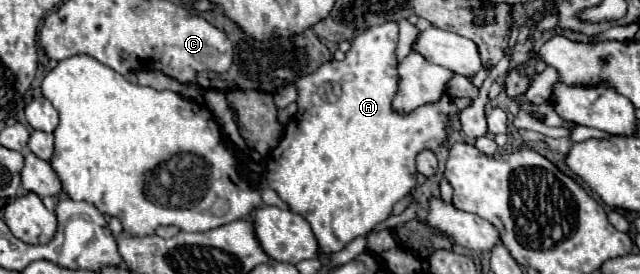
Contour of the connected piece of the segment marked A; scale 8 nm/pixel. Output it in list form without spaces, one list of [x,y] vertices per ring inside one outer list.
[[[385,22],[373,28],[367,28],[363,34],[353,38],[351,50],[343,62],[327,62],[317,72],[307,74],[297,80],[299,110],[287,122],[285,134],[271,152],[267,162],[267,184],[287,202],[289,210],[301,214],[309,224],[319,244],[319,254],[341,252],[353,238],[367,236],[373,226],[385,220],[393,212],[393,204],[401,200],[407,192],[413,190],[417,182],[415,156],[417,152],[429,148],[435,150],[445,140],[445,126],[451,118],[471,106],[479,90],[465,78],[453,76],[447,84],[445,94],[437,104],[423,106],[407,116],[391,110],[391,100],[397,92],[397,46],[399,26],[397,22]]]

